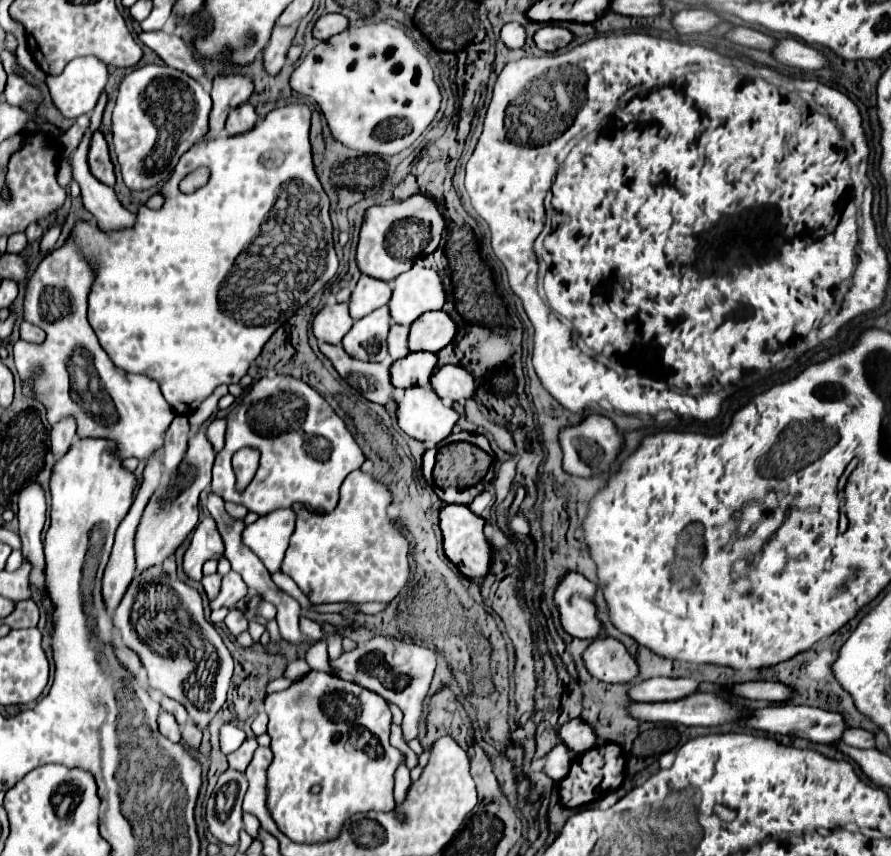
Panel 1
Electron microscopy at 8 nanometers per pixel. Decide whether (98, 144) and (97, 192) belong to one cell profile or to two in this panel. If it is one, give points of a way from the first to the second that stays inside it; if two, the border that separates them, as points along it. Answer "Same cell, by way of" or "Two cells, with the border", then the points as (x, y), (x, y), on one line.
Two cells, with the border (99, 131), (92, 136), (88, 152), (88, 164), (92, 174), (100, 182), (103, 182), (106, 186), (113, 187)

